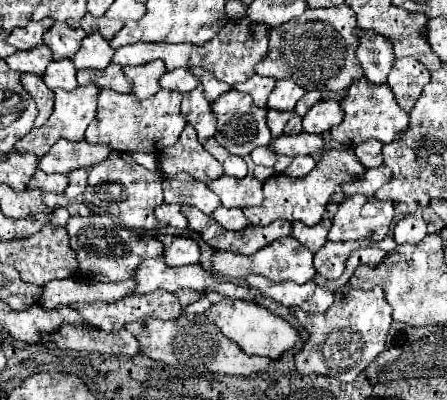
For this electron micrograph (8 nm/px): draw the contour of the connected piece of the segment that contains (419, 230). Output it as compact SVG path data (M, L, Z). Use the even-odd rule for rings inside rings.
M406 215L394 227L394 241L398 245L402 245L402 243L418 243L424 237L426 237L426 221L422 217Z

